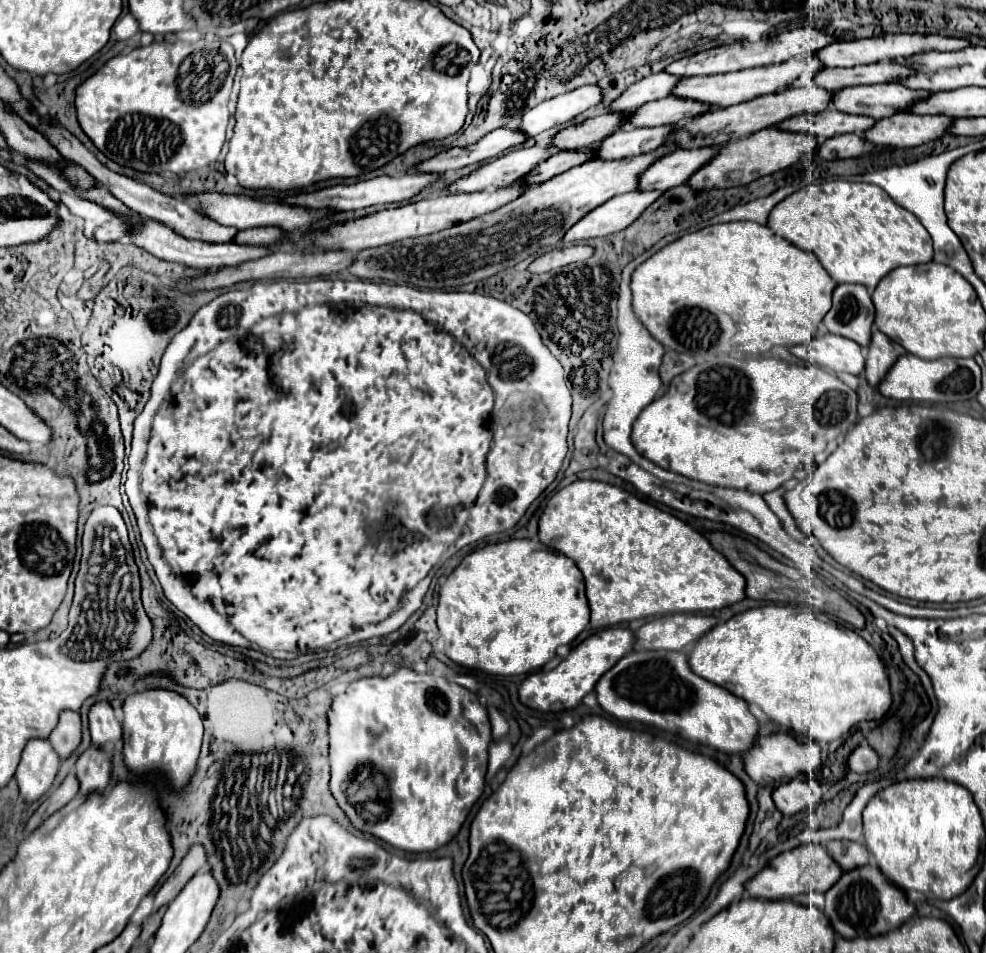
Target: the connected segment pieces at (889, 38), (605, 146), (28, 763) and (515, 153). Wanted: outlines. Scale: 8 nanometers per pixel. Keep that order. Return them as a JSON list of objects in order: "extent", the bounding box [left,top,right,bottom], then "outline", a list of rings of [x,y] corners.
[{"extent":[814,34,968,68],"outline":[[[884,34],[878,38],[866,38],[866,40],[852,40],[852,42],[832,42],[830,46],[826,46],[824,50],[820,50],[818,54],[814,54],[820,62],[826,62],[828,68],[840,68],[840,66],[858,66],[858,64],[874,64],[880,60],[898,60],[898,58],[906,58],[918,52],[926,52],[926,50],[960,50],[966,48],[968,42],[966,40],[958,40],[958,38],[944,38],[944,36],[924,36],[924,34]]]},{"extent":[594,126,674,160],"outline":[[[658,126],[658,128],[620,128],[610,138],[604,138],[594,148],[594,158],[602,160],[618,160],[628,158],[630,154],[650,154],[666,142],[674,126]]]},{"extent":[16,738,60,802],"outline":[[[40,738],[30,740],[22,752],[22,762],[16,772],[16,782],[24,802],[36,802],[42,798],[50,790],[58,768],[60,758],[50,742]]]},{"extent":[448,146,554,192],"outline":[[[532,146],[506,152],[492,162],[484,162],[480,168],[470,172],[468,176],[458,178],[448,186],[448,192],[494,192],[498,188],[510,186],[522,180],[538,162],[546,160],[554,150],[548,146]]]}]

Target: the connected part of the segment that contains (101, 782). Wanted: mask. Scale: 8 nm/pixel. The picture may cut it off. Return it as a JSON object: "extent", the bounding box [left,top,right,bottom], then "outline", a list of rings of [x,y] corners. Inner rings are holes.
{"extent":[76,746,110,796],"outline":[[[90,746],[76,762],[76,778],[80,782],[78,796],[104,792],[110,786],[110,756],[106,750]]]}

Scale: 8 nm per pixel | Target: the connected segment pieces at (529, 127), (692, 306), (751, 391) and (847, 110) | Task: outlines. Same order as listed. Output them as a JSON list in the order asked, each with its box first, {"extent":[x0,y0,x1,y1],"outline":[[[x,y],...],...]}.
[{"extent":[516,86,602,136],"outline":[[[580,86],[572,92],[540,102],[532,110],[528,110],[522,116],[522,122],[516,126],[516,130],[526,132],[526,136],[536,136],[548,128],[554,128],[558,124],[572,120],[576,114],[584,112],[586,108],[596,106],[600,98],[602,96],[598,86]]]},{"extent":[630,222,836,358],"outline":[[[728,222],[706,226],[666,244],[662,250],[642,262],[632,274],[630,290],[634,296],[634,314],[652,334],[652,338],[656,338],[664,348],[688,354],[692,358],[702,354],[702,350],[712,348],[714,338],[718,338],[716,314],[704,310],[700,306],[702,302],[706,308],[718,306],[718,310],[730,314],[736,326],[734,348],[740,348],[742,354],[758,356],[772,346],[794,346],[808,342],[816,326],[822,322],[824,314],[832,306],[832,290],[836,282],[828,276],[828,272],[822,268],[814,254],[792,246],[788,240],[780,242],[780,236],[770,236],[770,233],[774,234],[774,230],[768,228],[768,222],[766,225]]]},{"extent":[634,356,858,494],"outline":[[[722,356],[716,362],[692,366],[678,374],[664,396],[648,404],[634,422],[634,448],[656,466],[686,478],[726,486],[734,490],[754,490],[766,494],[780,488],[794,476],[796,470],[814,462],[816,454],[824,452],[828,442],[846,432],[856,422],[858,396],[838,376],[822,370],[816,364],[788,364],[776,358],[732,358]]]},{"extent":[832,84,930,120],"outline":[[[874,84],[874,86],[850,86],[834,92],[832,106],[844,114],[862,114],[874,120],[892,116],[912,102],[926,98],[930,92],[906,90],[898,84]]]}]

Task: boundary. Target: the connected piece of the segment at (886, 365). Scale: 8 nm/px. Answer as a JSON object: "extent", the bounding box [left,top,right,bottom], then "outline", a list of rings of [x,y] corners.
{"extent":[864,328,906,386],"outline":[[[872,328],[872,342],[868,346],[866,356],[866,370],[864,376],[870,386],[878,386],[878,382],[884,378],[884,374],[890,370],[890,366],[904,354],[906,350],[892,342],[886,334],[882,334],[878,328]]]}

